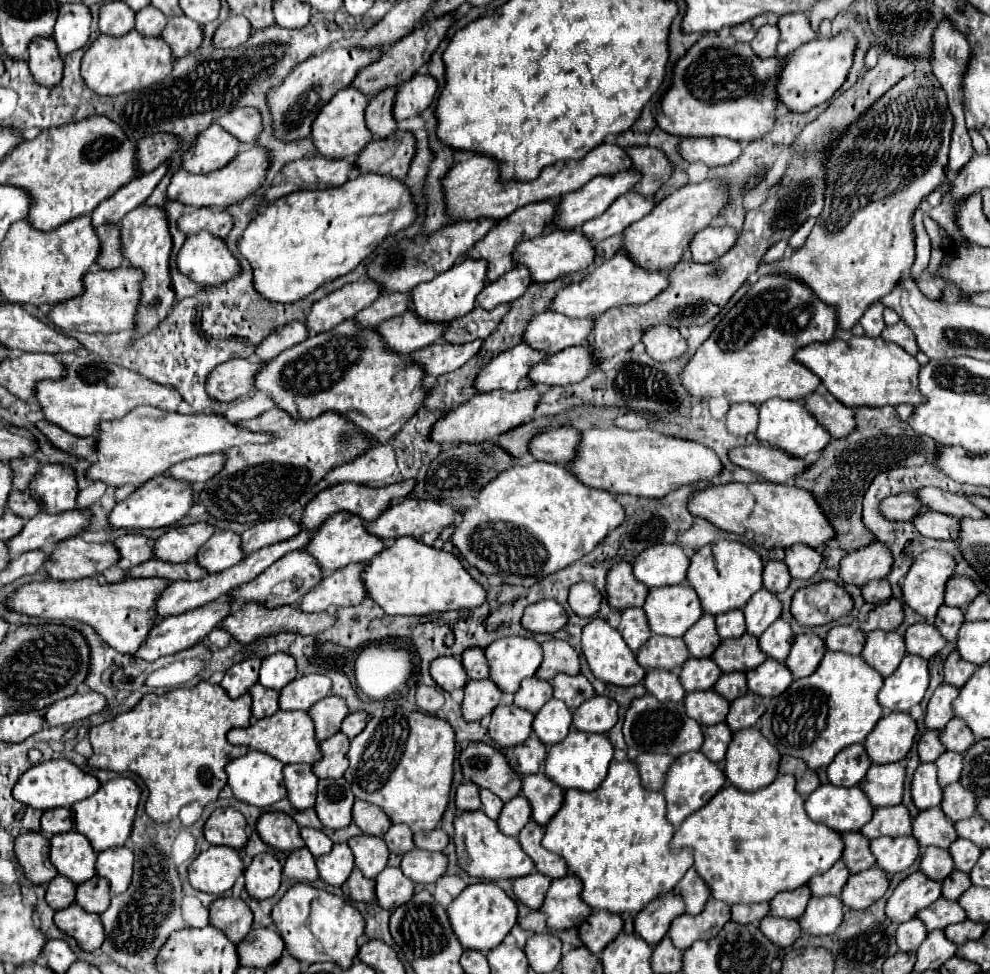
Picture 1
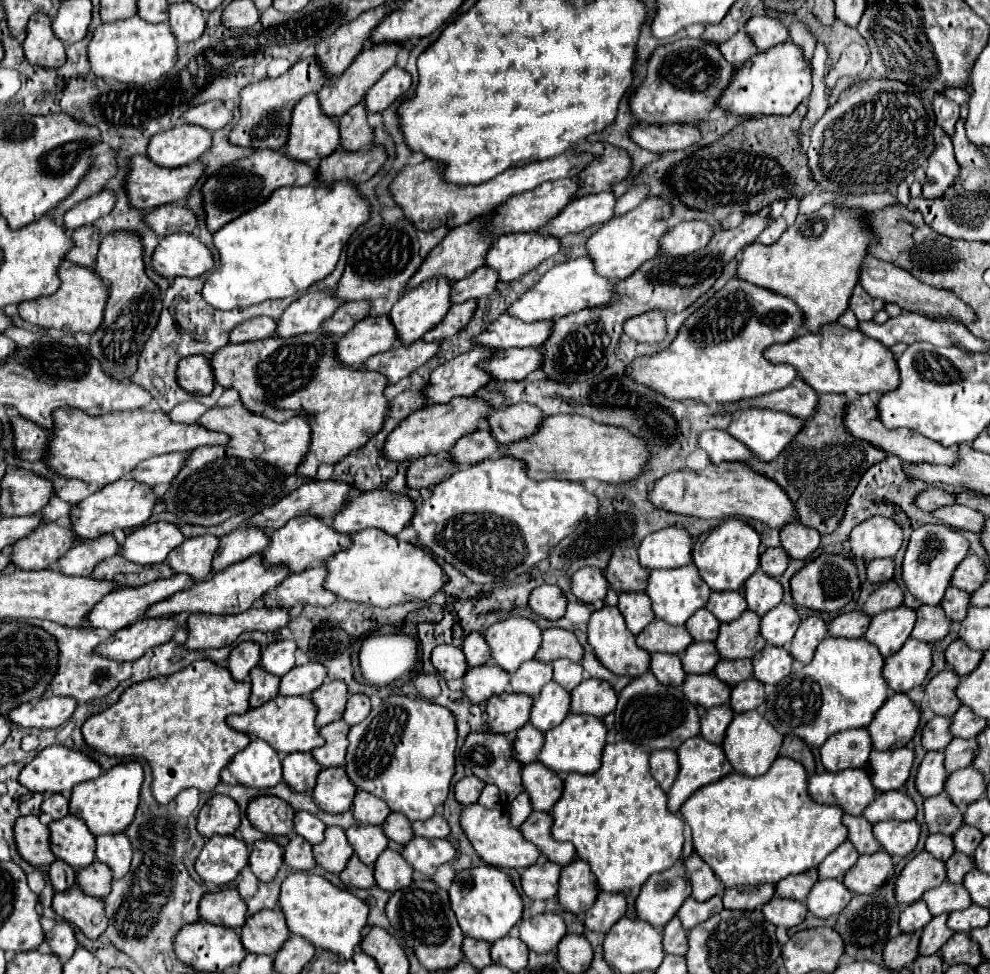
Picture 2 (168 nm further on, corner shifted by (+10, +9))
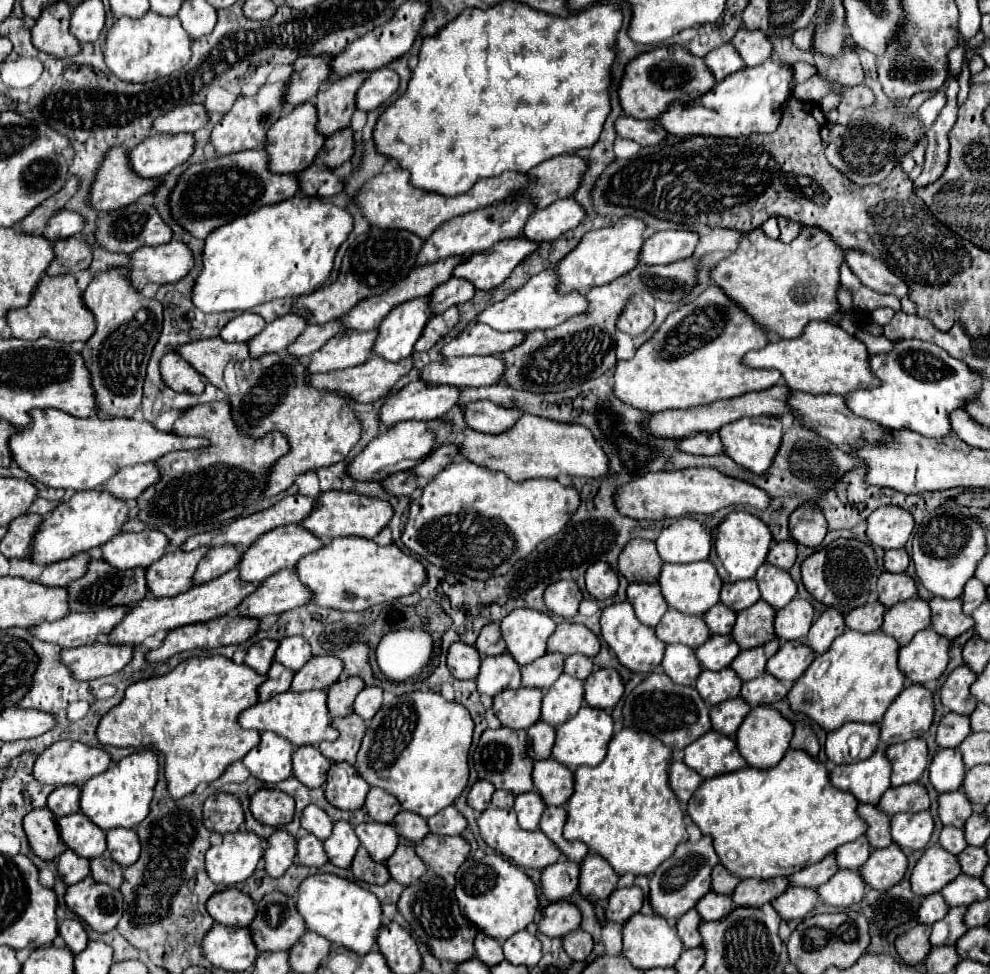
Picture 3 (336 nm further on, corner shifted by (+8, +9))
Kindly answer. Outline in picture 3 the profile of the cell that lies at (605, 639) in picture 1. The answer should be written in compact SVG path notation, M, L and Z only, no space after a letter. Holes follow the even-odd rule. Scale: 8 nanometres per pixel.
M622 601L622 603L614 603L610 607L606 607L602 611L602 617L600 617L600 627L602 627L602 637L604 641L610 645L610 649L614 651L614 655L618 657L618 661L628 667L630 671L634 673L652 673L662 657L664 657L664 649L666 645L656 637L654 629L640 623L634 615L634 607L628 603L628 601Z

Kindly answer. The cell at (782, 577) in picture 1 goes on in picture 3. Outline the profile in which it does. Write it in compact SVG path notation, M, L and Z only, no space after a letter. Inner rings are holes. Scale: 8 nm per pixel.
M786 539L786 541L780 541L780 543L774 543L774 547L770 549L768 553L768 561L772 565L778 565L780 569L786 569L790 571L794 561L796 561L796 555L798 555L798 545L792 541L792 539Z

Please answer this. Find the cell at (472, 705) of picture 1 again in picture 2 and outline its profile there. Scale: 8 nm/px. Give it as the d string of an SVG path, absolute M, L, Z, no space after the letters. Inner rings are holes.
M480 665L480 667L470 667L464 675L464 685L462 693L474 703L480 705L488 701L492 695L500 695L508 691L510 677L504 673L504 669L496 665Z

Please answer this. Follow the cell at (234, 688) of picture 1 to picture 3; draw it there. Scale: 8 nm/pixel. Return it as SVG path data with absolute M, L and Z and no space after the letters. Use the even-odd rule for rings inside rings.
M262 639L258 643L254 643L250 649L248 649L248 655L246 655L246 665L250 665L256 673L264 675L270 665L272 665L272 659L274 659L274 653L278 649L278 641L272 641L272 639Z

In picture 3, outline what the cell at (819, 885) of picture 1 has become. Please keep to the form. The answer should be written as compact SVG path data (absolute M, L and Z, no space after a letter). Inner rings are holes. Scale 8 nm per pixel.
M866 835L858 837L856 841L852 843L846 843L846 845L840 845L836 849L836 861L838 861L838 867L842 869L860 869L870 857L870 843L866 839Z

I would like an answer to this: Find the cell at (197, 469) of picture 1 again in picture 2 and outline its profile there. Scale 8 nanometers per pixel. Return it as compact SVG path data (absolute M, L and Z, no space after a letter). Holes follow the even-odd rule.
M166 453L160 457L152 457L152 461L142 461L134 469L134 479L144 481L146 485L170 483L186 465L188 457L190 453Z

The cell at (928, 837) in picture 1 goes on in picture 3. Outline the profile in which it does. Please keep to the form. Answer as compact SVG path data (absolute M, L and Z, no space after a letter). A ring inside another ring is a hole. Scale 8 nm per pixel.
M962 789L950 791L950 793L940 793L938 803L940 803L940 807L938 807L940 819L944 825L964 827L966 819L972 815L972 805Z

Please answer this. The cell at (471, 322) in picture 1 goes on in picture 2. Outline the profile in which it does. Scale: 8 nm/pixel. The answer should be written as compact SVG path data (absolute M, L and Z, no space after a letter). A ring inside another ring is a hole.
M464 301L464 303L452 305L450 311L446 313L446 317L434 329L430 329L422 339L424 341L442 341L442 339L456 335L460 329L464 329L470 323L476 307L478 307L478 301Z

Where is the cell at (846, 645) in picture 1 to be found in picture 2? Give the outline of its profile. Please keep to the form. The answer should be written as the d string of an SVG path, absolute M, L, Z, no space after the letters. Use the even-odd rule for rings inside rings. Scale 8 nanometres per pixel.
M860 611L842 613L830 621L828 635L830 637L846 637L846 639L862 637L864 631L868 629L868 621L870 621L870 617Z

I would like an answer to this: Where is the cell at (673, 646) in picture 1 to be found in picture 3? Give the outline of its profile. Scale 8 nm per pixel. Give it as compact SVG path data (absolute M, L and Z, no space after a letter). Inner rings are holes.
M668 609L662 621L656 625L656 635L664 643L682 643L692 649L700 647L710 637L710 629L700 615L684 615Z

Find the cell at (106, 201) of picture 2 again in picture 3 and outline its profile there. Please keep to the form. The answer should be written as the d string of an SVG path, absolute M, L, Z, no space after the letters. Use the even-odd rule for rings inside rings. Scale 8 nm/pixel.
M58 211L48 219L48 225L42 231L42 235L50 241L58 241L58 239L68 239L72 235L78 235L82 229L84 229L84 219L78 213Z

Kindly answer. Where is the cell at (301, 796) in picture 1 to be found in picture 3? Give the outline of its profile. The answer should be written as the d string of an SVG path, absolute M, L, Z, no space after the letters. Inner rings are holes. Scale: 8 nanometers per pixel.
M316 745L298 747L294 753L294 777L306 787L322 787L332 761L328 761Z

